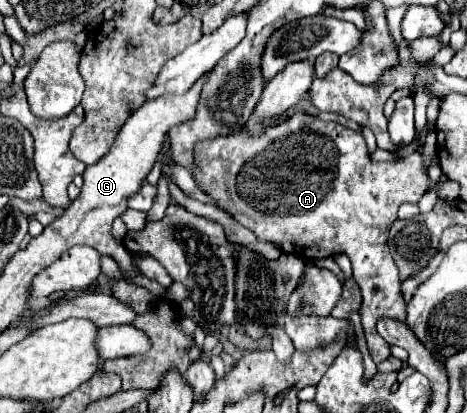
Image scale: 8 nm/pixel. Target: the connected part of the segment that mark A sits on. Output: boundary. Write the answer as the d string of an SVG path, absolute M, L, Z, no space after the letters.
M296 112L276 126L266 126L258 136L250 136L240 130L236 134L196 144L196 164L198 170L194 172L194 178L198 186L216 198L234 220L250 228L258 240L274 242L284 254L292 254L302 260L328 258L340 252L350 258L353 277L364 296L360 316L370 356L376 364L386 360L390 356L390 348L376 332L376 322L380 318L394 318L406 326L406 304L400 292L398 268L386 246L388 230L396 220L396 212L402 202L416 204L420 196L434 186L424 172L422 156L412 154L394 164L372 164L366 142L358 132L336 122L324 122L306 112Z

